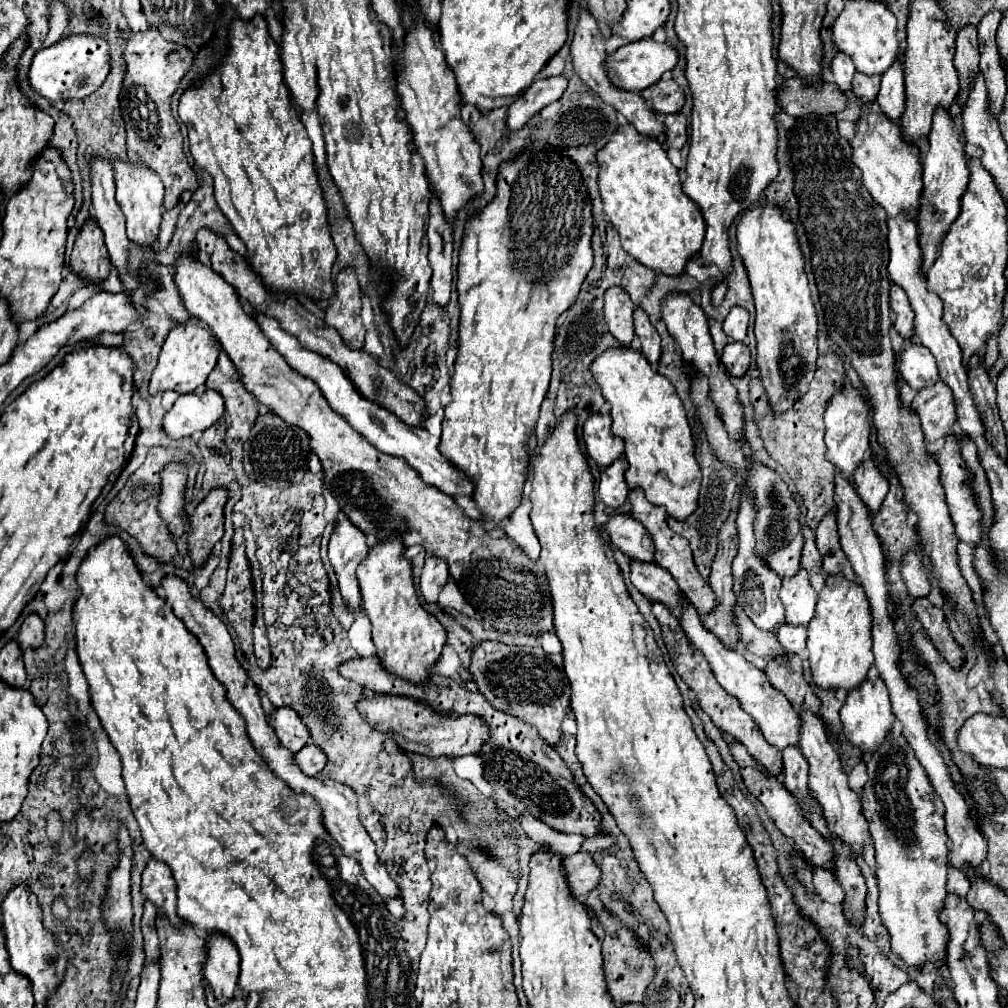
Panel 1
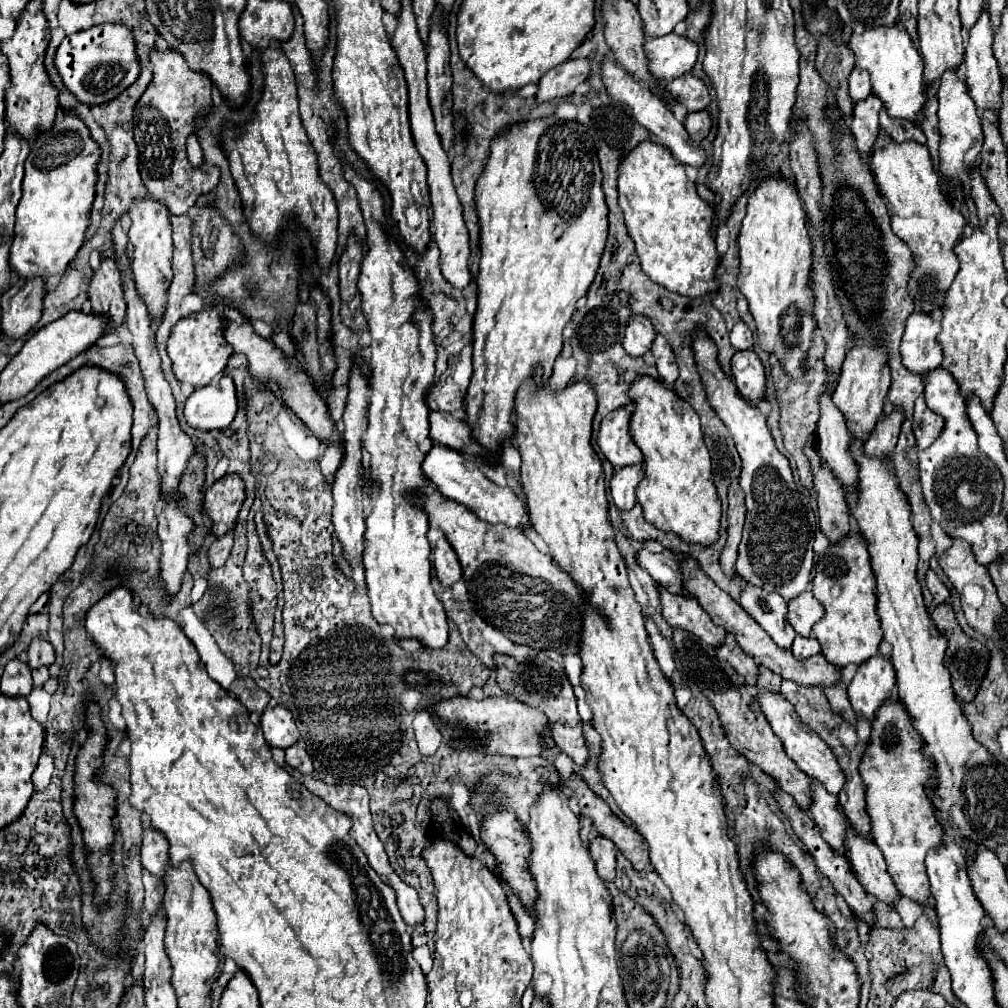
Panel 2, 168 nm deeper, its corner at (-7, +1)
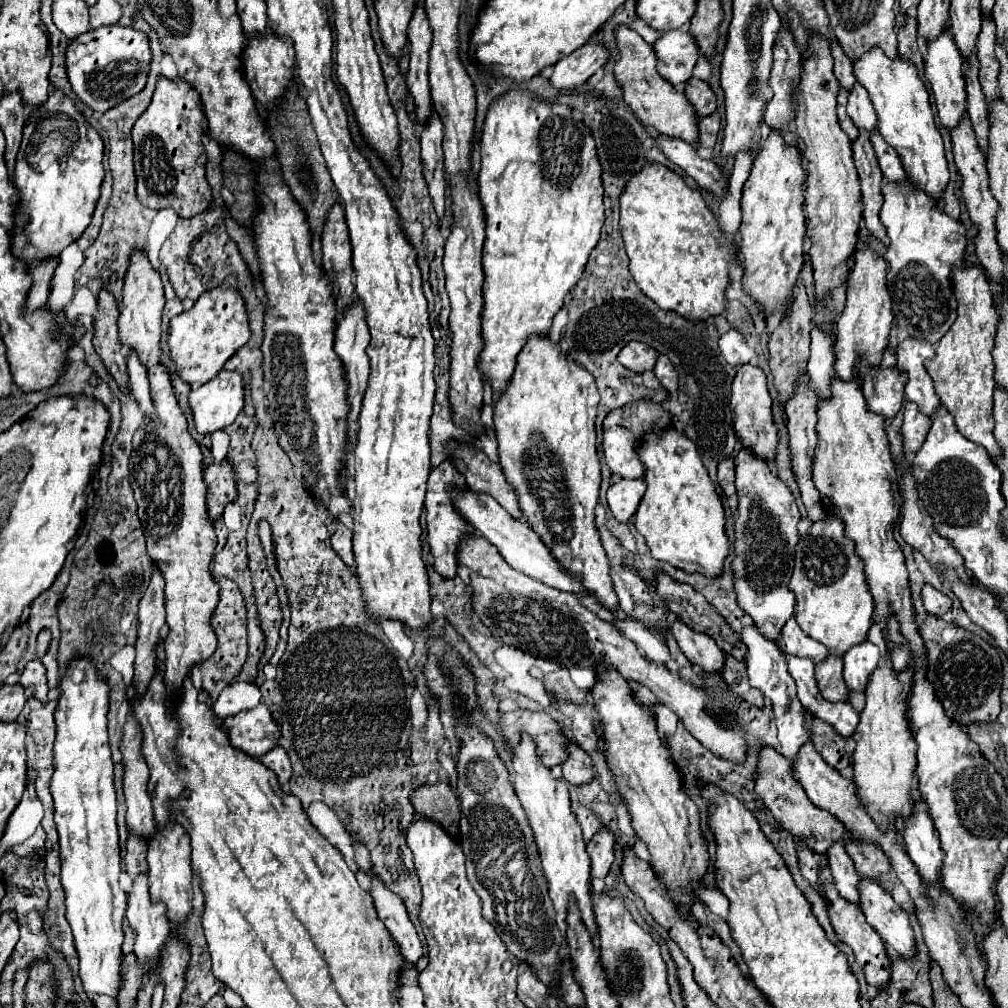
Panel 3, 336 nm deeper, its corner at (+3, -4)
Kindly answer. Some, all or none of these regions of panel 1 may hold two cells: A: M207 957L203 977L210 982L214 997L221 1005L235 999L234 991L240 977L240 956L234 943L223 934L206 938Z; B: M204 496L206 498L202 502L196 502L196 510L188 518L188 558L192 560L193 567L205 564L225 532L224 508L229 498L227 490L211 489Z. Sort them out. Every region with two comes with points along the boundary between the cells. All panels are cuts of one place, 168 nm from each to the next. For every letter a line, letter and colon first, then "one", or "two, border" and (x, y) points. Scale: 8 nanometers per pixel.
A: one
B: one

